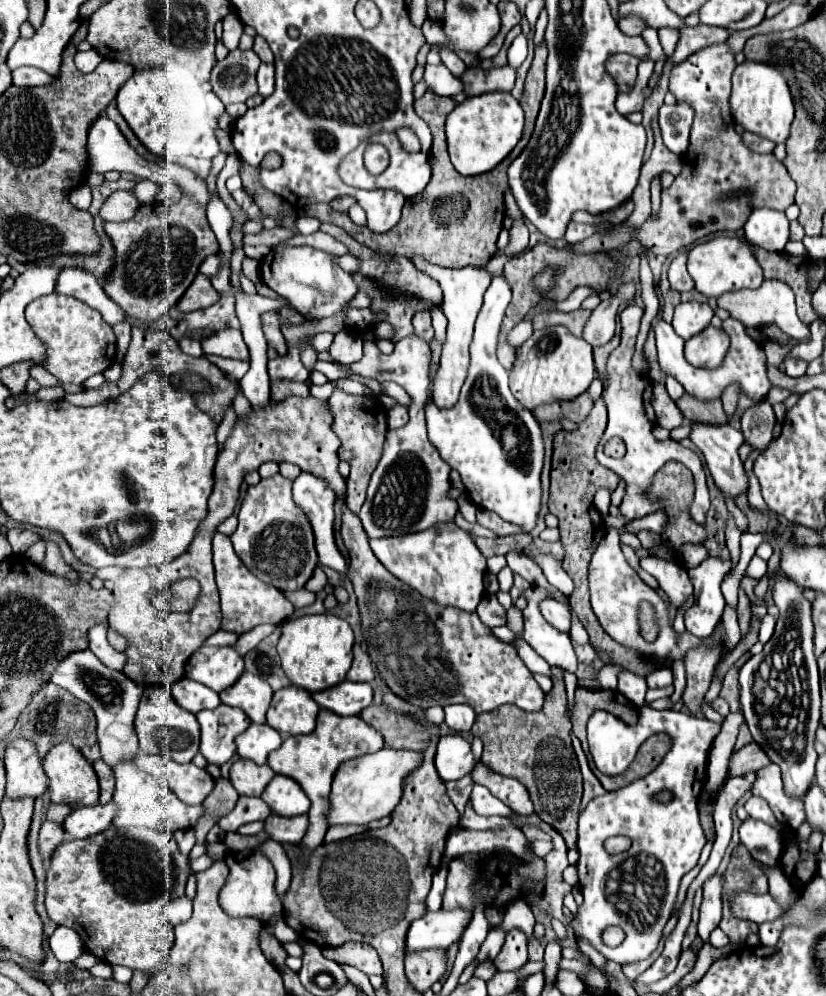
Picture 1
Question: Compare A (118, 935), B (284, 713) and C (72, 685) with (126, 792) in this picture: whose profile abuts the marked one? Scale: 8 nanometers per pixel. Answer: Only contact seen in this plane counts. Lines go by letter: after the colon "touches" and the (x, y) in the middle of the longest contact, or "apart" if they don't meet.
A: touches (143, 828)
B: apart
C: touches (122, 759)

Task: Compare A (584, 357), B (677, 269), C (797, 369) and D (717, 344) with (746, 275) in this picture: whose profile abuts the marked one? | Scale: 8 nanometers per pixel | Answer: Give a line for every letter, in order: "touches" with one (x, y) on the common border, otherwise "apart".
A: apart
B: touches (688, 271)
C: apart
D: apart

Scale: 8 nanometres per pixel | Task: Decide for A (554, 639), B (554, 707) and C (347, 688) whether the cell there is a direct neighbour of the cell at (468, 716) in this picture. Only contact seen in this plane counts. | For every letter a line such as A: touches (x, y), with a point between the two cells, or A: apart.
A: apart
B: touches (474, 722)
C: apart

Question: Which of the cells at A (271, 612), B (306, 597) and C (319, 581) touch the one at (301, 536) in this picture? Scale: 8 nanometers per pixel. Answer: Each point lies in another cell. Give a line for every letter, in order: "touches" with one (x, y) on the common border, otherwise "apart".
A: touches (250, 570)
B: touches (295, 590)
C: touches (311, 575)

